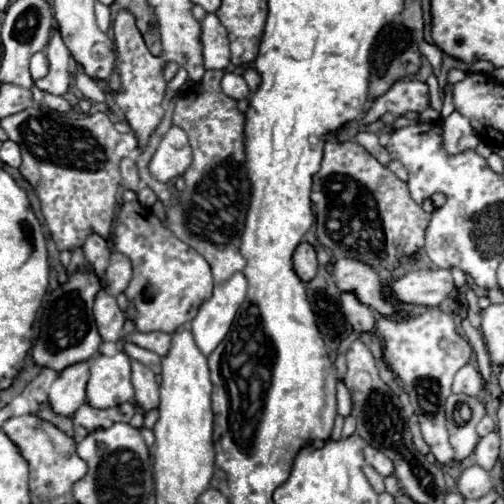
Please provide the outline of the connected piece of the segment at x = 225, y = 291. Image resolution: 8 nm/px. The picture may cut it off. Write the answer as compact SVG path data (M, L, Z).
M241 272L233 274L225 284L215 284L213 296L201 304L191 322L191 332L199 350L209 356L227 336L233 318L247 294L247 280Z

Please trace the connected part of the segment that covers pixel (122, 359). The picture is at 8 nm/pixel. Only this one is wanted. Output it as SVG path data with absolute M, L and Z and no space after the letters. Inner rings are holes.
M117 352L115 356L99 354L95 360L89 362L89 382L87 382L87 400L93 408L111 408L123 402L133 400L133 386L131 386L131 360L125 352Z

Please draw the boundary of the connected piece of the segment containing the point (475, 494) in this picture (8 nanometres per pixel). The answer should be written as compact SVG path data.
M477 464L469 466L461 472L461 476L457 480L457 488L465 498L481 498L493 488L491 474Z

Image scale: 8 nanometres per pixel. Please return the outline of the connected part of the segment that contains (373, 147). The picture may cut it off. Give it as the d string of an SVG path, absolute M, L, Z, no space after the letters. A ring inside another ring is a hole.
M359 132L357 136L355 136L355 142L357 144L361 144L371 156L375 156L381 164L389 164L391 162L391 154L379 144L379 140L377 140L377 134L371 134L371 132Z

